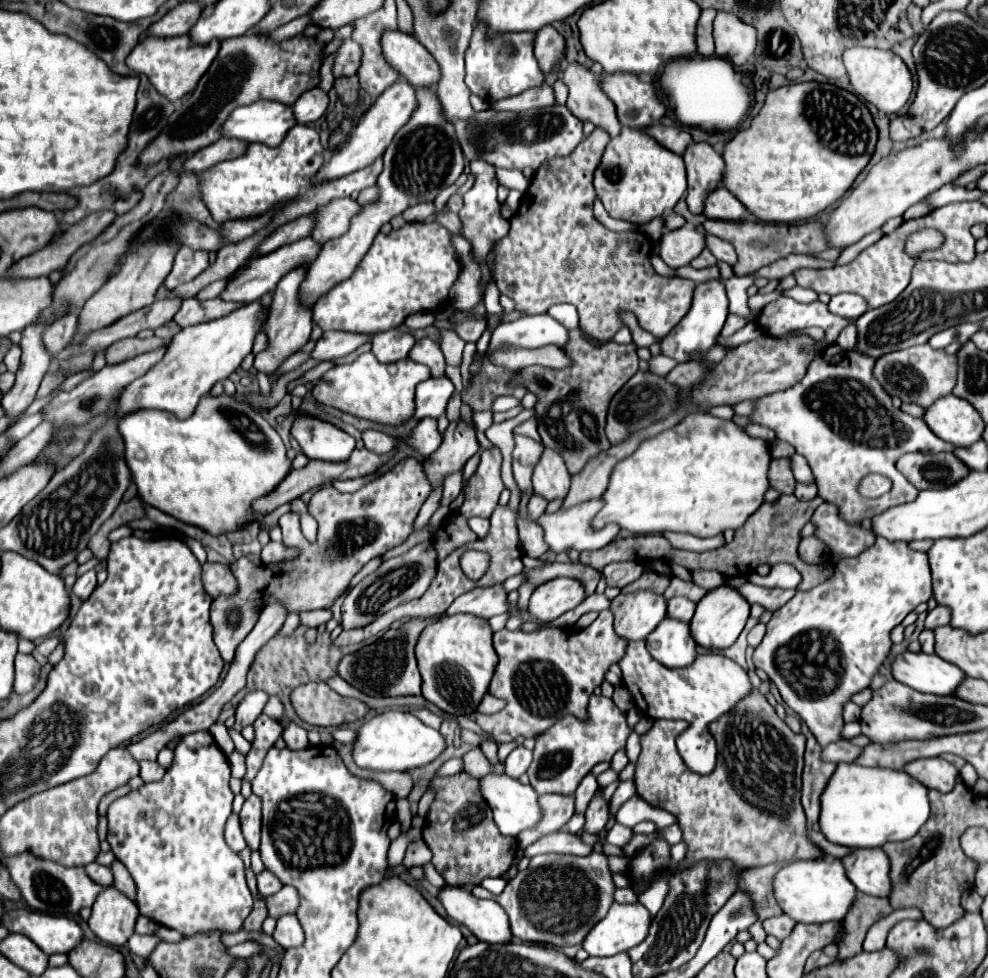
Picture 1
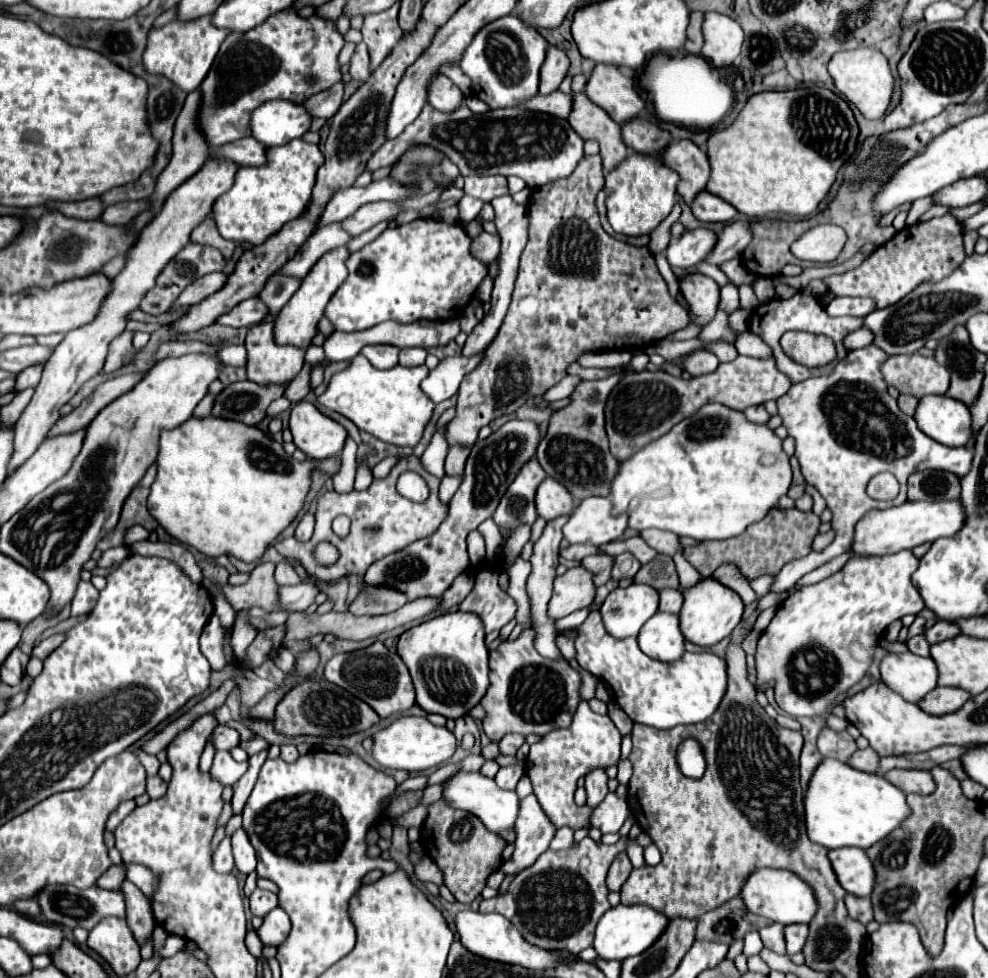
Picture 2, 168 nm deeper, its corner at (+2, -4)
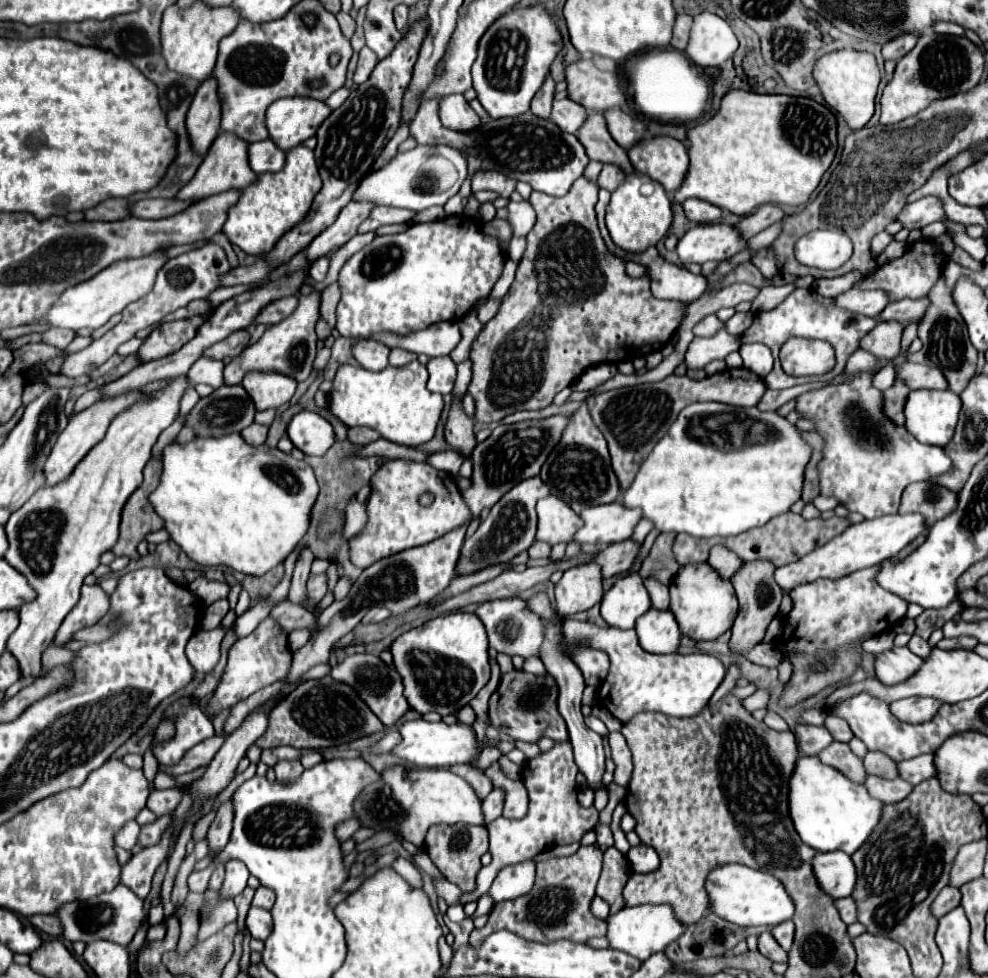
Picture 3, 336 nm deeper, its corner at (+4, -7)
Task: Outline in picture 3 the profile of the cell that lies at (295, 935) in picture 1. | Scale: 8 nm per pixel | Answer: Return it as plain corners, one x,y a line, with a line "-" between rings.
252,905
248,909
248,915
246,915
246,929
250,931
250,935
254,939
264,941
272,931
272,915
270,915
270,911

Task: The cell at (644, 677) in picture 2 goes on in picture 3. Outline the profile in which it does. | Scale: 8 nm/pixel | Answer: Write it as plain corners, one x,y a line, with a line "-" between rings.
566,619
564,635
570,641
590,641
594,649
604,649
610,655
610,673
604,679
604,685
598,689
600,703
622,723
632,719
632,715
640,711
662,711
674,717
692,717
704,709
710,701
718,685
726,675
726,665
706,653
692,653
692,655
656,655
648,653
640,647
636,631
628,629
602,629
588,621
574,621

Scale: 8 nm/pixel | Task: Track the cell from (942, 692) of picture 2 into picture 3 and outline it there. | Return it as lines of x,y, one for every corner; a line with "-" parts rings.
910,697
910,699
900,699
890,705
890,711
896,719
904,723
924,723
930,721
942,703
938,699
928,699
928,697

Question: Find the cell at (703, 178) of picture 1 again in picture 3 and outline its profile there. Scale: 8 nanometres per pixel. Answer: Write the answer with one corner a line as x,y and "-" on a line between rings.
668,135
644,139
644,143
628,151
628,157
638,173
662,183
668,193
674,193
682,185
688,169
686,145

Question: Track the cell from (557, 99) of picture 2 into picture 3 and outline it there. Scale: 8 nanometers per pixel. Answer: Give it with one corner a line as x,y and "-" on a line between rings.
562,99
562,101
554,101
554,109
552,109
552,121
568,131
568,133
578,133
578,129
584,125
588,111
584,107
580,107
578,103
572,103
572,99

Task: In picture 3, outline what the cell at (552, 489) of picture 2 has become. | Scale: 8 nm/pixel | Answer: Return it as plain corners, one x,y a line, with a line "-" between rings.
548,495
538,501
538,533
536,539
548,545
572,543
574,533
584,525
582,519
558,497

